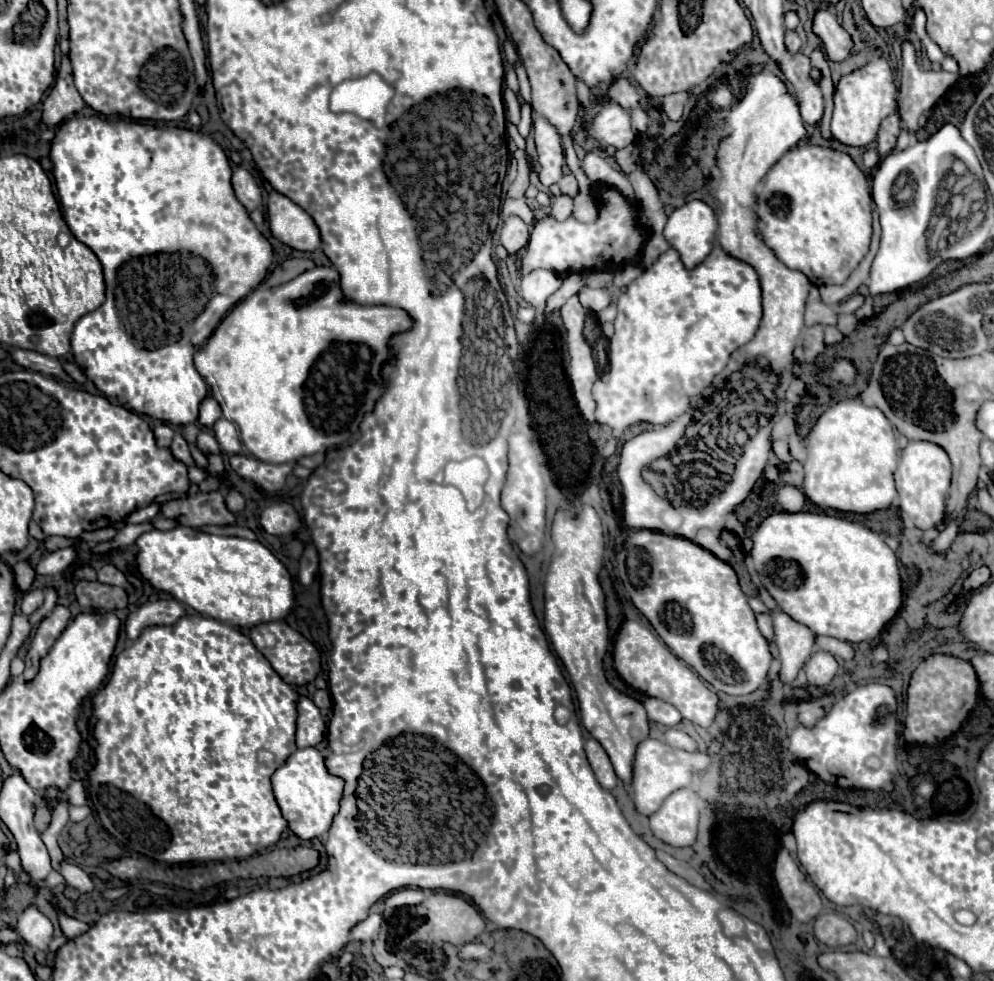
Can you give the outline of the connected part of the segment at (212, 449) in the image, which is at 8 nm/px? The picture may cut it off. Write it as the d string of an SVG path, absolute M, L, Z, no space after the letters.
M207 430L197 436L197 444L195 444L195 446L197 446L197 450L203 452L203 454L221 454L221 448L219 448L215 436L213 436L211 432L207 432Z

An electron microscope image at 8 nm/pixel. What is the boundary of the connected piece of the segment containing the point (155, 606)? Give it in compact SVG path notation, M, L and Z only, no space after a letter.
M155 600L139 606L133 614L129 614L125 622L127 636L131 640L139 638L139 634L147 626L157 626L157 624L175 624L181 616L185 616L185 608L177 600Z

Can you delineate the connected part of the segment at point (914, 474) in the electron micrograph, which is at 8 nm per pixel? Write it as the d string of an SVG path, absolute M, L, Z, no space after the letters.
M909 442L895 470L895 484L901 498L901 510L919 530L933 528L945 510L945 498L951 485L951 462L945 450L933 442Z

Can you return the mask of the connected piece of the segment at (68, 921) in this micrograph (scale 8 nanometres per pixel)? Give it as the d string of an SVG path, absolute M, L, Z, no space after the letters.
M61 914L61 928L63 928L63 932L65 932L67 938L75 938L75 936L87 932L89 926L85 922L79 922L79 920L73 920L73 918Z

